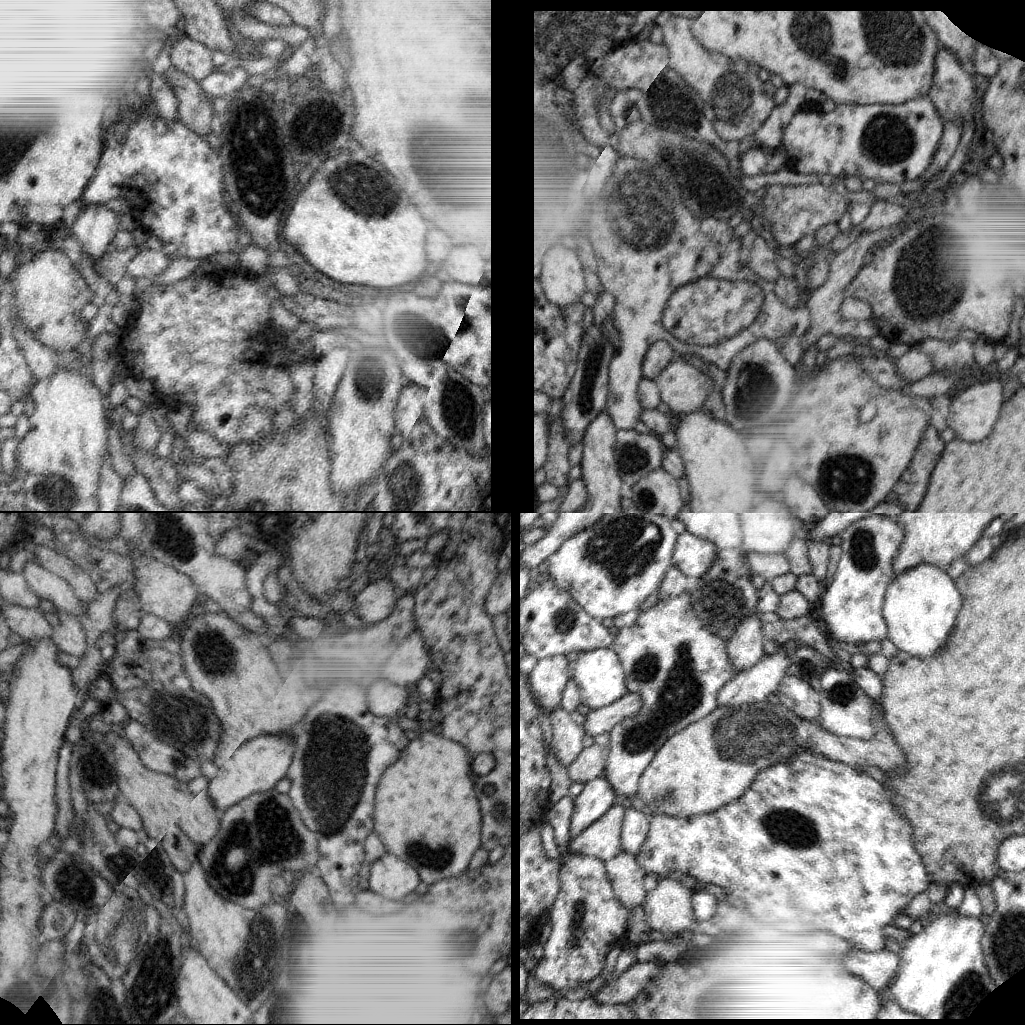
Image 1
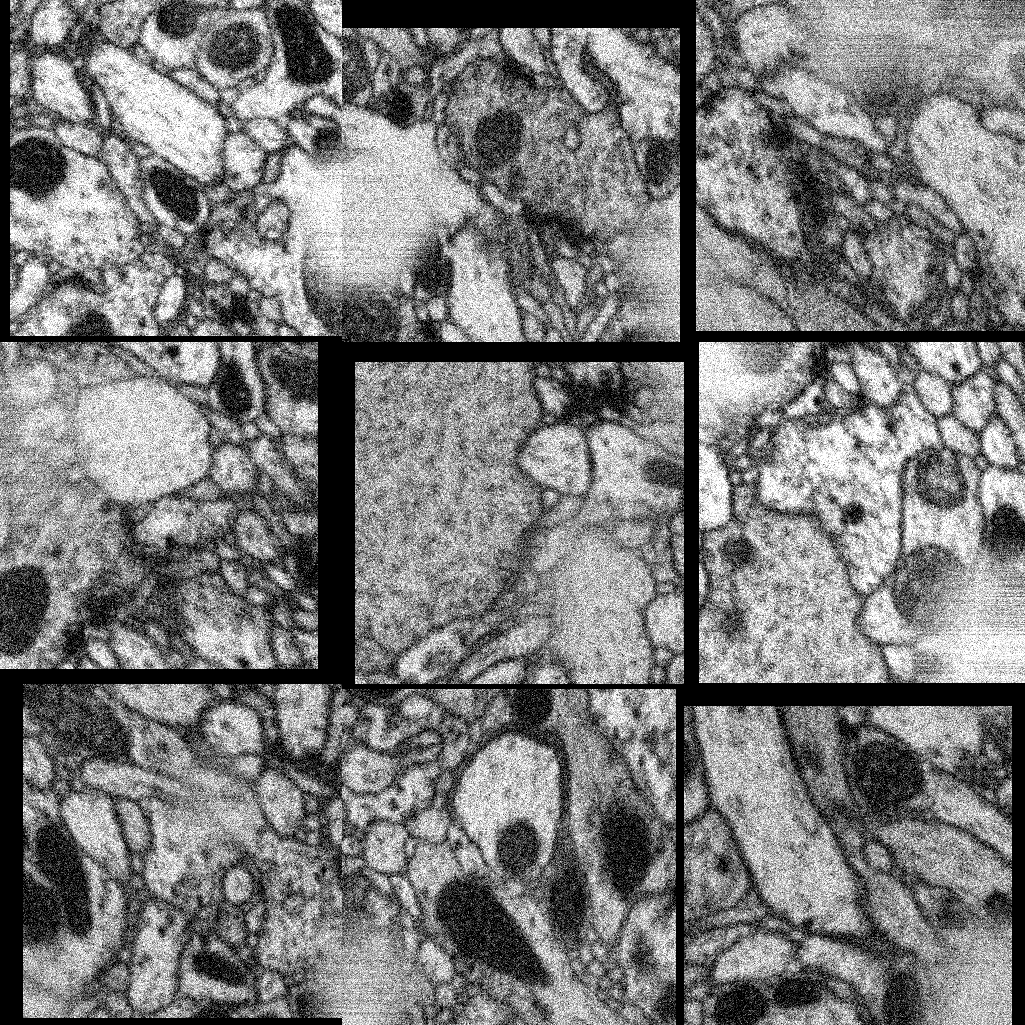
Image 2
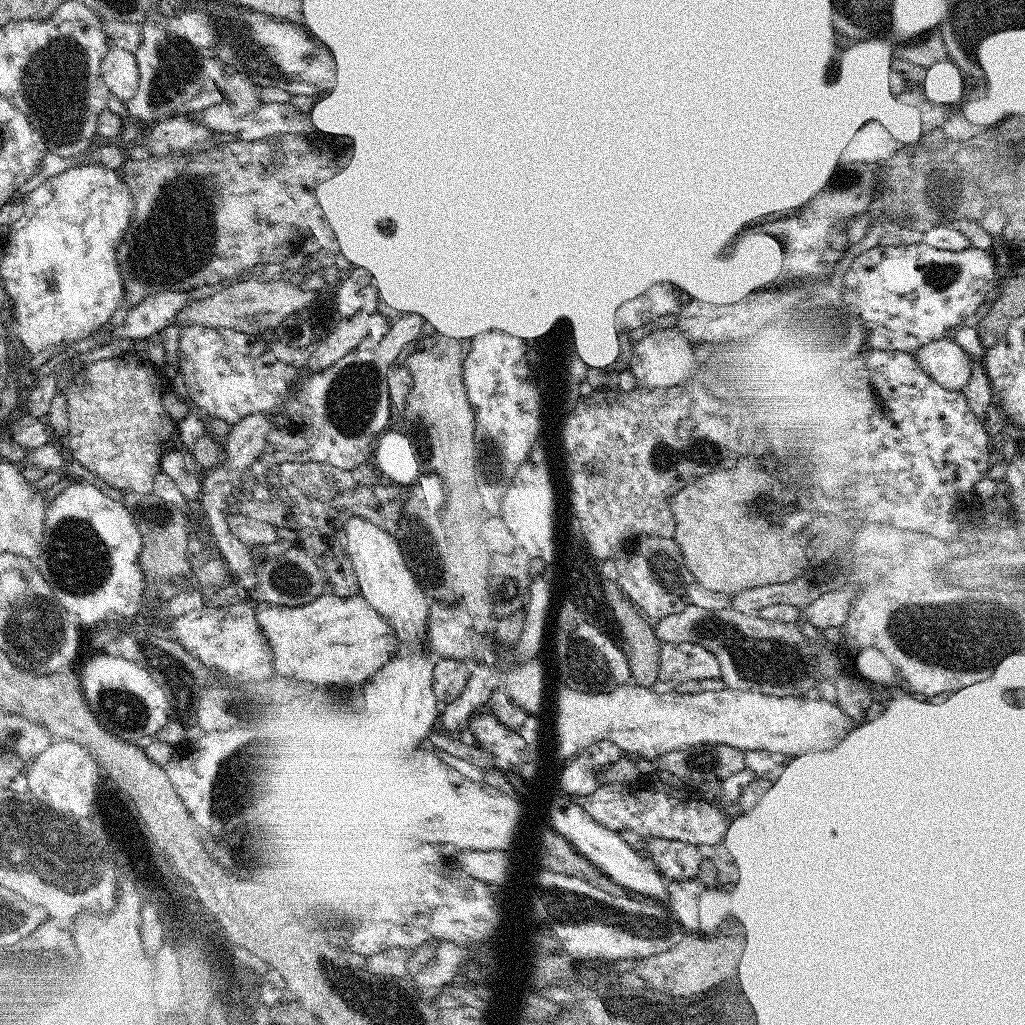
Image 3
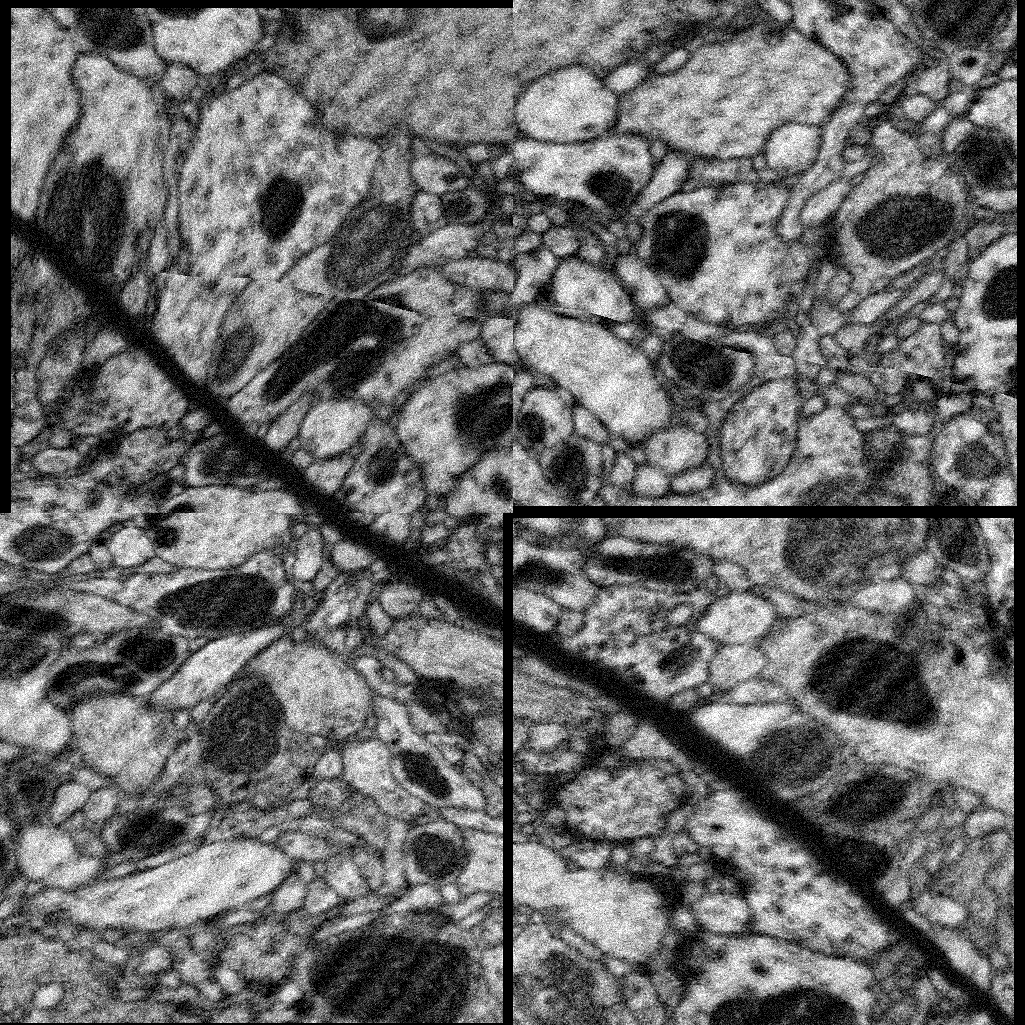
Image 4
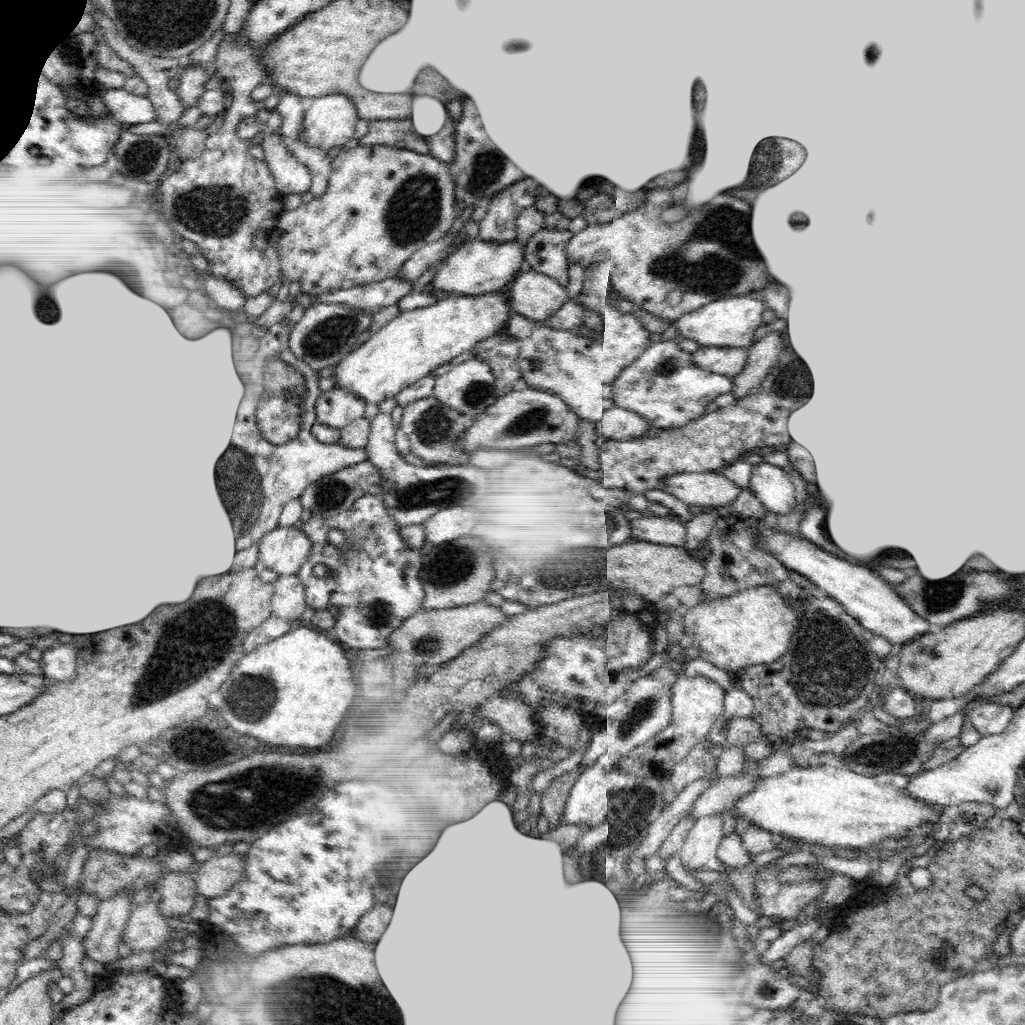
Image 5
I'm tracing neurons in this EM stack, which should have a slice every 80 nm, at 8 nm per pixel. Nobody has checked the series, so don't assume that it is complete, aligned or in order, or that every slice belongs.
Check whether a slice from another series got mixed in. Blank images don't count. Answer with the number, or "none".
3

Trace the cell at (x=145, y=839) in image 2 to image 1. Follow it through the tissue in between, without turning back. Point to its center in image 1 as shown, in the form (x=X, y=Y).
(x=550, y=675)

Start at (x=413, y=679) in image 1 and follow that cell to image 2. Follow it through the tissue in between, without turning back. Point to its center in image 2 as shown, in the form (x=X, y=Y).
(x=282, y=801)

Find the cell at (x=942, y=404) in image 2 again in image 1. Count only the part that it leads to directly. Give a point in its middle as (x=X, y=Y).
(x=626, y=875)

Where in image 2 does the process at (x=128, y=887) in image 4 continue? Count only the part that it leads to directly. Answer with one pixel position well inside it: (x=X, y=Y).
(x=479, y=294)

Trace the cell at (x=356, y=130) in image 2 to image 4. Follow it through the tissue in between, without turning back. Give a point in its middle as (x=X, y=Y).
(x=52, y=862)

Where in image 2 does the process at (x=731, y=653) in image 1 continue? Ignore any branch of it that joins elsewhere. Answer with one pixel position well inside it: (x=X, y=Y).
(x=35, y=1004)

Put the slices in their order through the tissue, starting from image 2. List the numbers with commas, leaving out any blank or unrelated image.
2, 5, 4, 1

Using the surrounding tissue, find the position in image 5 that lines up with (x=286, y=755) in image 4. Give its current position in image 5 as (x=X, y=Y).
(x=784, y=689)

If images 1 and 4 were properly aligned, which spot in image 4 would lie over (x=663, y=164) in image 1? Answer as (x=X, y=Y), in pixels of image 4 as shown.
(x=892, y=525)

